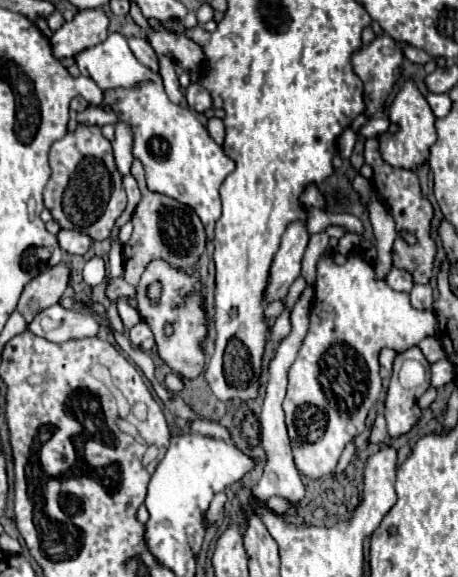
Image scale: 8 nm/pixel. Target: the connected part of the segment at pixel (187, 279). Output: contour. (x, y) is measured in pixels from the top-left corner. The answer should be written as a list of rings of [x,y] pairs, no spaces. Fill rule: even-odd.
[[[156,259],[152,261],[140,283],[136,285],[136,303],[138,303],[138,313],[140,317],[148,323],[148,327],[154,333],[156,339],[156,347],[158,347],[158,355],[160,359],[178,375],[188,377],[188,379],[196,379],[204,373],[206,367],[206,353],[202,349],[202,341],[208,337],[208,315],[206,315],[206,307],[202,305],[202,291],[200,291],[200,265],[194,267],[194,273],[184,273],[178,267],[170,267],[170,263]],[[152,281],[160,281],[162,283],[162,299],[158,305],[150,305],[148,297],[146,297],[146,289]],[[172,321],[174,323],[174,335],[166,337],[164,335],[164,325]]]

